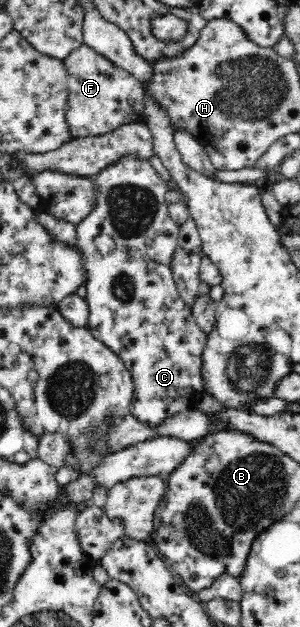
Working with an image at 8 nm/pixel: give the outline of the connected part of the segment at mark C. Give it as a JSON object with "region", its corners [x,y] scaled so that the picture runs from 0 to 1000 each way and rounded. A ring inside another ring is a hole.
{"region":[[[430,249],[407,252],[380,265],[360,265],[353,271],[340,271],[333,278],[313,279],[300,285],[310,293],[310,305],[317,306],[310,327],[303,329],[300,338],[250,360],[253,399],[260,399],[260,405],[273,407],[273,426],[287,432],[283,478],[297,486],[297,507],[287,518],[310,536],[353,549],[353,552],[363,552],[380,563],[393,565],[433,590],[447,608],[447,625],[430,648],[430,657],[480,673],[503,673],[523,678],[557,663],[603,656],[627,648],[653,646],[653,640],[677,632],[677,616],[667,600],[667,590],[673,590],[670,565],[690,541],[690,533],[680,533],[673,525],[657,518],[657,514],[640,509],[643,501],[637,499],[637,493],[620,490],[620,483],[607,480],[600,469],[590,466],[587,448],[573,442],[577,434],[570,432],[570,424],[577,423],[580,405],[597,399],[593,378],[600,364],[567,344],[563,322],[553,319],[553,309],[573,297],[563,290],[550,290],[527,281],[497,258],[480,258],[457,252],[433,252]]]}

